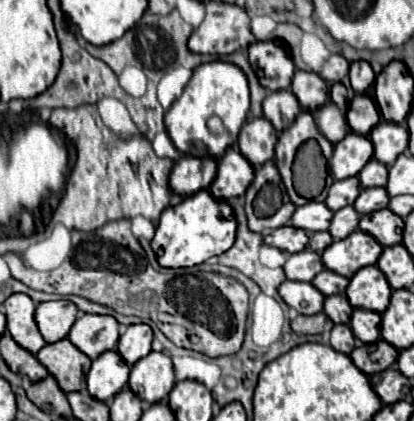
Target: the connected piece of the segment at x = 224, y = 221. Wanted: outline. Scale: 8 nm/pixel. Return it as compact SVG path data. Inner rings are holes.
M200 190L194 196L186 196L180 204L168 206L160 222L156 226L156 236L152 240L152 248L156 252L156 258L160 266L166 268L186 268L206 262L212 256L218 256L226 252L236 238L236 218L234 210L228 202L218 202L216 198L210 198L208 190Z

